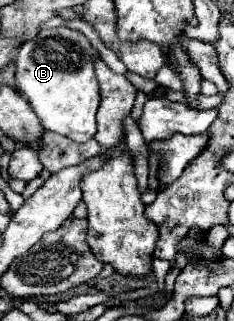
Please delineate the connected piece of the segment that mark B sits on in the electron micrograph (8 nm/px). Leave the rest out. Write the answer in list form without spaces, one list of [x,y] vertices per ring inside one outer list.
[[[70,28],[40,30],[32,40],[18,48],[16,86],[30,102],[46,130],[68,136],[74,142],[86,142],[96,134],[96,110],[100,104],[100,86],[94,72],[94,60],[100,58],[90,40]]]

